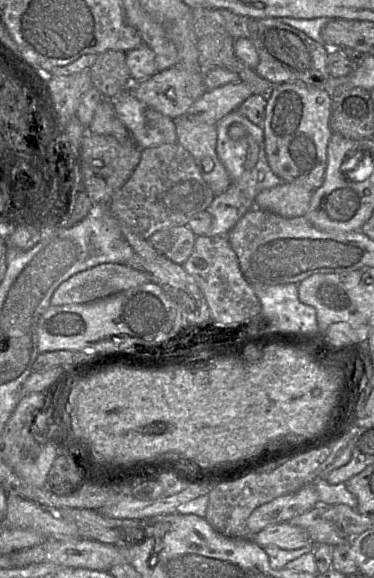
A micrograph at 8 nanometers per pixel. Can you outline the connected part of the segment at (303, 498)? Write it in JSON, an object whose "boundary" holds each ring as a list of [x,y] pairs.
{"boundary":[[[311,483],[257,507],[248,517],[247,526],[256,534],[269,525],[288,522],[318,504],[318,493],[315,484]]]}

